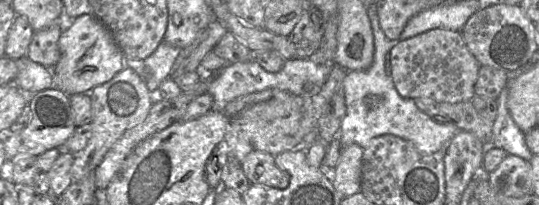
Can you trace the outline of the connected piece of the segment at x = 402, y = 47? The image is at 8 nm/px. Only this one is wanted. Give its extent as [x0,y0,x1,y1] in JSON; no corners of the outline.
[386,28,480,102]

